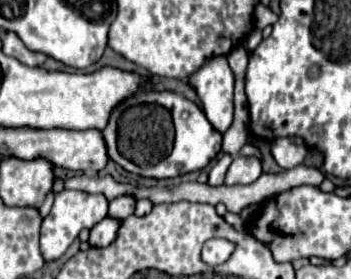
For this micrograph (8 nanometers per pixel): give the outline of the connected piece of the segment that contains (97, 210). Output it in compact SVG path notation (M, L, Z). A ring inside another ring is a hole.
M61 190L59 194L55 194L53 208L41 224L41 254L43 254L43 260L45 262L59 260L65 254L65 250L75 242L77 234L83 228L91 230L97 222L101 222L107 216L107 208L109 208L109 200L103 194L89 194L89 192L81 192L81 190Z

